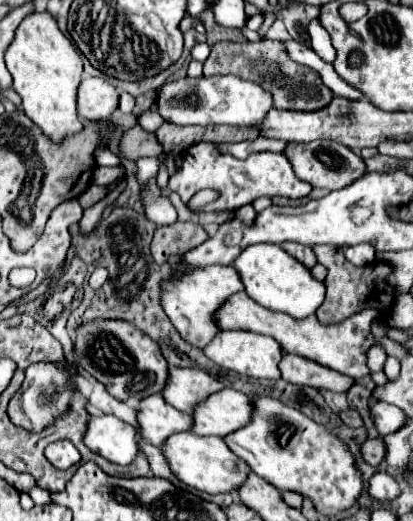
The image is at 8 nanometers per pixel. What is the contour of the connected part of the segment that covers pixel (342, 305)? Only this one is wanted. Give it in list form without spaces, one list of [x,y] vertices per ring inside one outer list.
[[[316,245],[312,247],[318,263],[322,263],[328,269],[328,277],[326,277],[326,301],[322,303],[322,307],[316,311],[316,317],[320,323],[340,323],[348,317],[352,317],[352,313],[360,313],[364,309],[376,309],[378,311],[378,319],[386,321],[390,317],[392,305],[396,301],[396,289],[394,285],[388,281],[392,267],[384,261],[374,261],[368,265],[352,265],[350,261],[346,261],[344,253],[340,247],[334,245]]]

